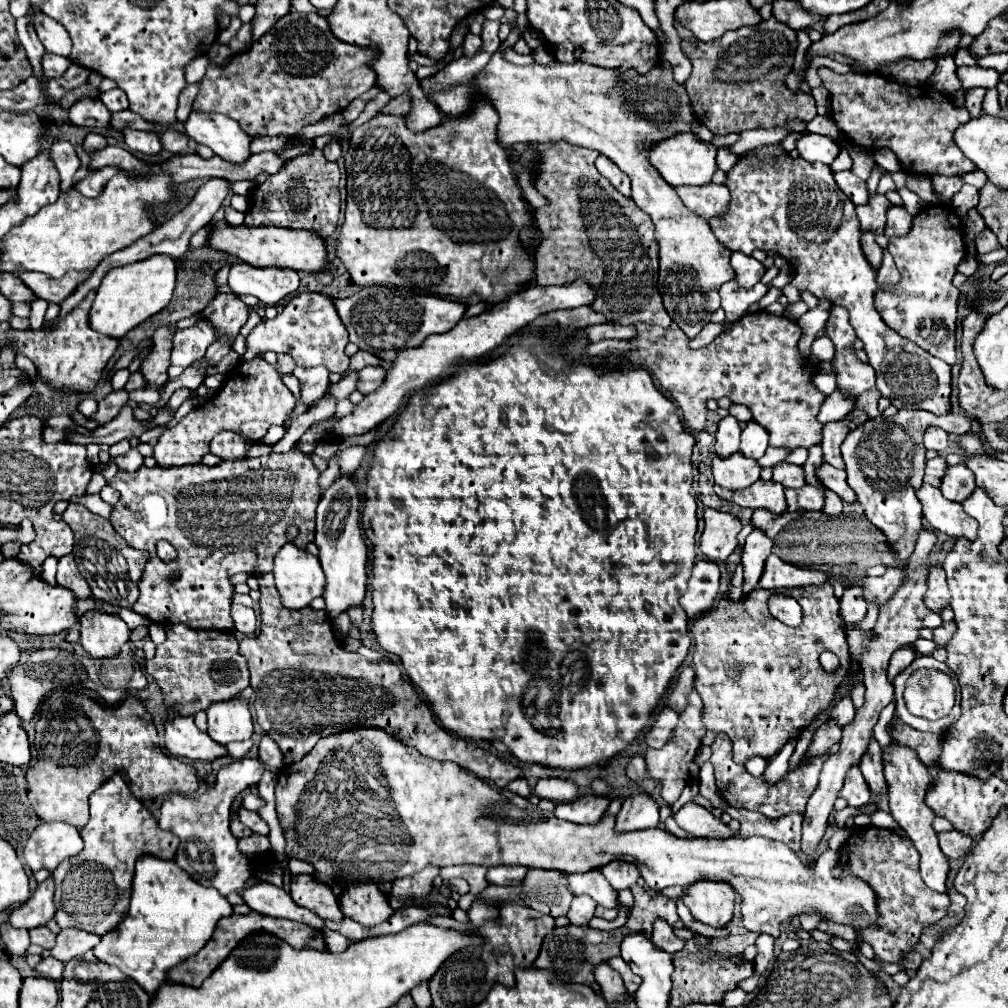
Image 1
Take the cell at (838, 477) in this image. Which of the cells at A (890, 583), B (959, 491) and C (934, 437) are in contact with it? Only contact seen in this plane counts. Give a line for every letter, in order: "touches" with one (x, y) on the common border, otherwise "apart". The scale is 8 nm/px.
A: apart
B: apart
C: apart

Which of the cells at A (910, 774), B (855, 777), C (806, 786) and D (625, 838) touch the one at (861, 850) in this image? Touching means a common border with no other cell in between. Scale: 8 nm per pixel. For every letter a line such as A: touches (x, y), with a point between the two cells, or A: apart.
A: touches (919, 870)
B: apart
C: apart
D: touches (863, 881)

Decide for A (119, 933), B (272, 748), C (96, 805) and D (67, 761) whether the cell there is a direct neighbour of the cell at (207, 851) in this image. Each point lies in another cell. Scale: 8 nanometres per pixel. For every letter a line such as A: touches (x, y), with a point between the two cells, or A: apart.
A: touches (196, 881)
B: touches (262, 763)
C: touches (170, 832)
D: touches (179, 793)

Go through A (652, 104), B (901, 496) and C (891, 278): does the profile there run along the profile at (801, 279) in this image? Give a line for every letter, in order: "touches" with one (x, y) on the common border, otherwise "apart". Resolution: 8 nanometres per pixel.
A: touches (718, 239)
B: touches (924, 410)
C: touches (876, 281)

